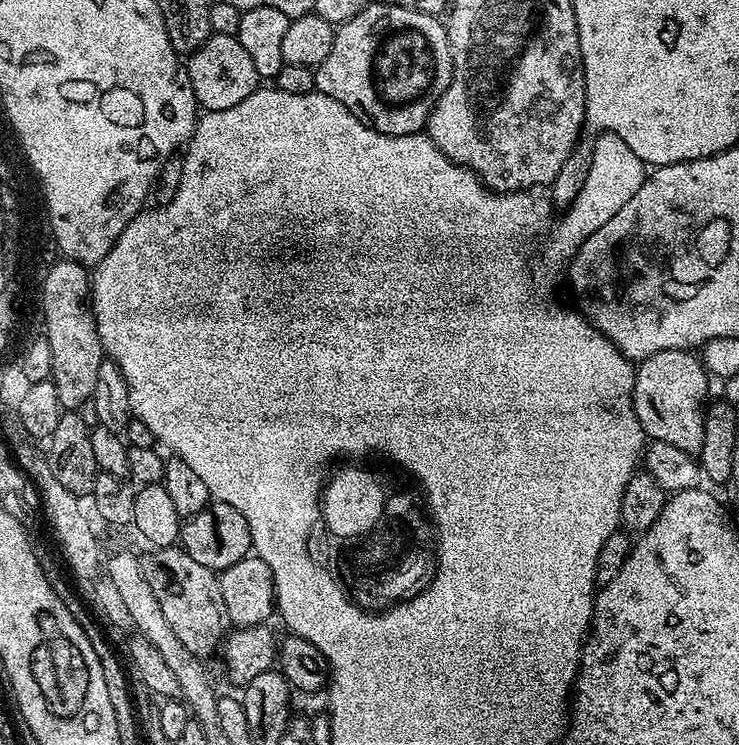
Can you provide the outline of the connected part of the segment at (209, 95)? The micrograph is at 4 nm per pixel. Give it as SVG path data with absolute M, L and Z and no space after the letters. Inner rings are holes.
M209 36L198 51L187 57L186 67L197 105L204 112L230 110L230 106L238 106L242 98L250 98L262 84L258 70L254 70L254 61L235 36Z

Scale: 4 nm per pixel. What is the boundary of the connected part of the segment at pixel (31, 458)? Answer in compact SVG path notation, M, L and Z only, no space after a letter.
M23 439L17 442L16 448L14 446L14 460L19 465L21 473L27 476L34 488L36 484L37 490L40 491L40 500L44 503L44 516L48 519L48 524L52 527L57 542L60 543L58 552L67 571L77 581L97 575L102 568L100 544L96 541L96 532L92 529L92 524L88 521L83 506L80 505L83 504L81 497L70 494L70 490L66 490L66 486L62 486L62 482L58 482L58 478L54 478L54 470L50 466L47 455L41 449L39 452L35 448L37 445L31 439Z

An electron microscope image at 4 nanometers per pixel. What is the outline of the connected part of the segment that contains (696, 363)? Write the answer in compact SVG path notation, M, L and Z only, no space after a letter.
M662 350L639 361L632 405L645 437L649 441L670 442L670 446L678 446L683 452L699 453L708 383L710 377L699 355L688 350Z

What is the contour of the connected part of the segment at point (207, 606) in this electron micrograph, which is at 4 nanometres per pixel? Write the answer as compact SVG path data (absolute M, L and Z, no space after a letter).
M180 546L158 548L149 553L148 557L143 557L143 570L150 588L158 598L163 617L192 655L207 658L215 648L217 651L221 647L222 637L230 628L217 573L194 562L194 558L190 558L190 554L186 554Z

